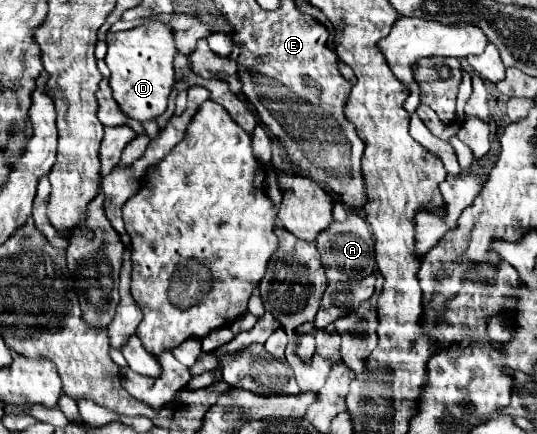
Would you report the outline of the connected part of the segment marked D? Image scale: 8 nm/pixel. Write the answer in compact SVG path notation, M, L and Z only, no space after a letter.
M149 22L133 30L109 32L107 46L105 62L111 70L109 86L123 114L137 122L159 118L167 110L167 98L173 86L173 58L177 50L171 28L163 22Z

